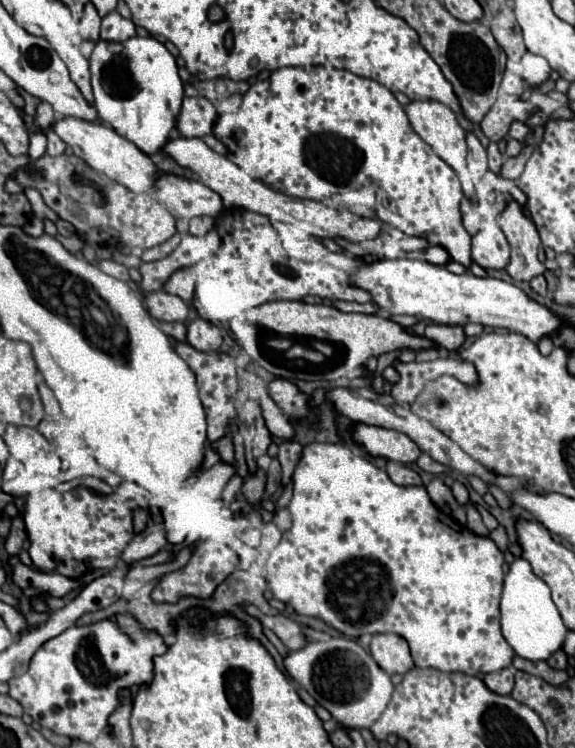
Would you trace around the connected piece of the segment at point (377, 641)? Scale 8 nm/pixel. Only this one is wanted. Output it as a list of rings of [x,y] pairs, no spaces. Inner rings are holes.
[[[391,633],[373,635],[371,655],[375,663],[379,663],[379,667],[383,667],[383,671],[387,671],[389,675],[393,673],[403,675],[415,667],[409,653],[409,645],[401,635],[391,635]]]

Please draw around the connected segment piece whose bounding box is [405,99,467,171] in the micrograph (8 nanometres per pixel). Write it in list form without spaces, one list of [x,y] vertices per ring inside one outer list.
[[[427,99],[427,101],[409,101],[409,105],[405,105],[405,113],[407,113],[407,117],[409,117],[409,123],[411,123],[411,127],[415,129],[415,133],[425,141],[425,143],[429,143],[431,145],[431,149],[447,163],[447,165],[451,165],[455,171],[463,171],[465,169],[465,155],[467,155],[467,143],[465,143],[465,129],[459,125],[459,121],[457,121],[457,117],[461,114],[456,114],[447,107],[447,105],[443,105],[443,103],[439,103],[439,101],[431,101],[431,99]]]

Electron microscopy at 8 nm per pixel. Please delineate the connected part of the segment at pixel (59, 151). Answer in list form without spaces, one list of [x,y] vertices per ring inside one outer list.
[[[49,131],[47,133],[47,153],[49,155],[63,155],[65,151],[67,151],[67,145],[53,131]]]

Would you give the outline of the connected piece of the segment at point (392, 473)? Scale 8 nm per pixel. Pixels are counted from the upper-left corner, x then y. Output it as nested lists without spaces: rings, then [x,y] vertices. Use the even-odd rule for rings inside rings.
[[[389,461],[389,463],[387,463],[387,475],[389,475],[389,479],[391,479],[393,483],[403,485],[403,487],[407,487],[407,485],[417,485],[417,487],[421,487],[421,485],[423,485],[423,483],[421,483],[421,477],[419,477],[415,471],[411,471],[409,467],[401,465],[401,463]]]

